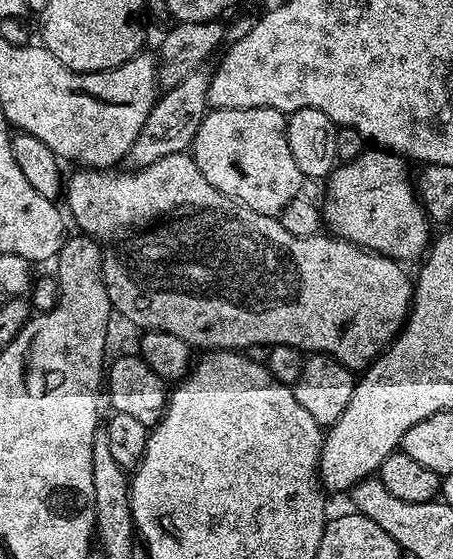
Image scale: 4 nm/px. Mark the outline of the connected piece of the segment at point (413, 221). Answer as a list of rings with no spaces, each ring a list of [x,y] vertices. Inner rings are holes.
[[[363,151],[355,161],[331,170],[326,182],[325,221],[331,224],[330,232],[334,236],[407,263],[410,257],[418,258],[428,248],[424,212],[413,197],[411,202],[410,195],[399,183],[398,175],[391,173],[392,158],[383,151],[371,152],[375,153]]]

